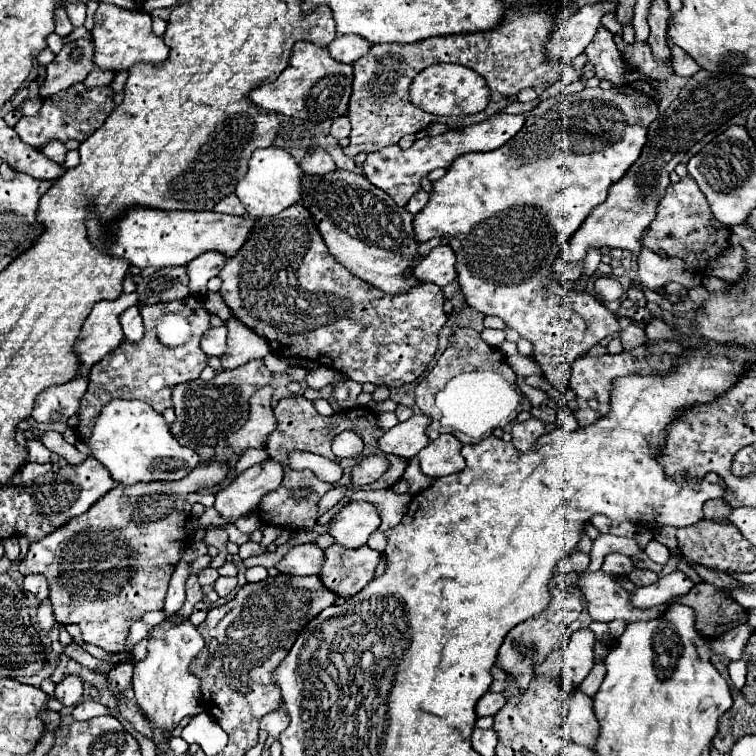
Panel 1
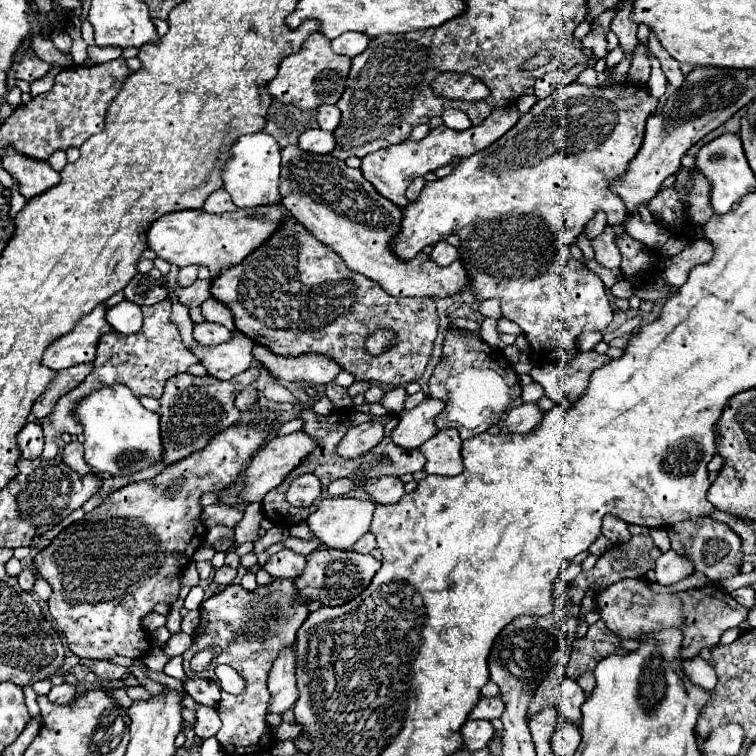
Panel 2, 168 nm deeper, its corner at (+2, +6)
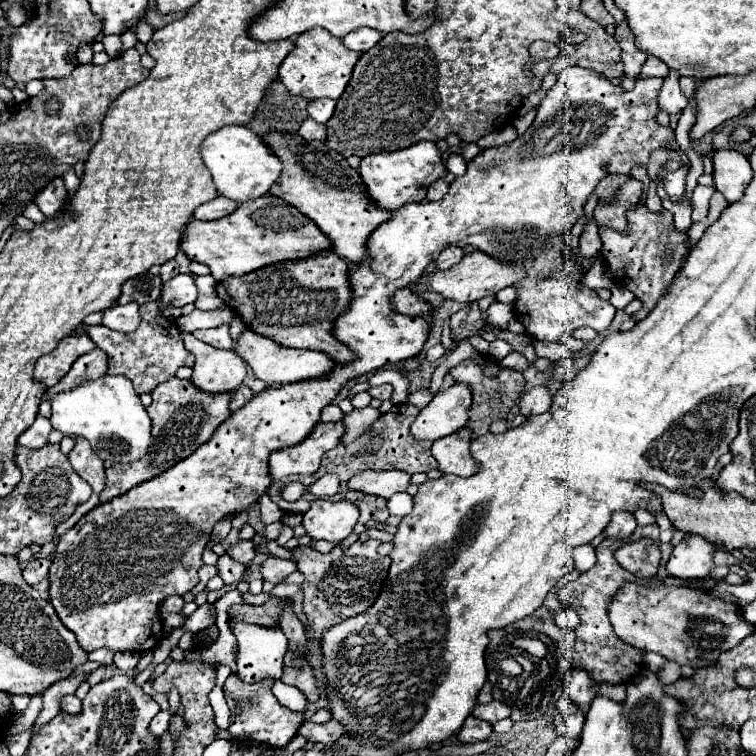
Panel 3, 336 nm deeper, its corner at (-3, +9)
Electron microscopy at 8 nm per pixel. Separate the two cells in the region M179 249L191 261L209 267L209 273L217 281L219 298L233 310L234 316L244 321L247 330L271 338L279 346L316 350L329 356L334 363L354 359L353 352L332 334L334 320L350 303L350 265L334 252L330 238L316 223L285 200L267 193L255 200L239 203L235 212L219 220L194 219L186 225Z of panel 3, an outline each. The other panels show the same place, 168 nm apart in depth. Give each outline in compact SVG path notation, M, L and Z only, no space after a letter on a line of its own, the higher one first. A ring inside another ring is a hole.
M267 193L239 203L235 212L215 221L194 219L186 227L179 249L191 261L209 267L217 282L230 276L245 276L279 262L300 261L333 249L328 236L316 223L285 200Z
M334 250L300 261L279 262L245 276L230 276L216 284L216 292L244 321L247 330L271 338L279 346L316 350L334 363L354 359L351 350L332 334L334 320L350 303L349 263Z

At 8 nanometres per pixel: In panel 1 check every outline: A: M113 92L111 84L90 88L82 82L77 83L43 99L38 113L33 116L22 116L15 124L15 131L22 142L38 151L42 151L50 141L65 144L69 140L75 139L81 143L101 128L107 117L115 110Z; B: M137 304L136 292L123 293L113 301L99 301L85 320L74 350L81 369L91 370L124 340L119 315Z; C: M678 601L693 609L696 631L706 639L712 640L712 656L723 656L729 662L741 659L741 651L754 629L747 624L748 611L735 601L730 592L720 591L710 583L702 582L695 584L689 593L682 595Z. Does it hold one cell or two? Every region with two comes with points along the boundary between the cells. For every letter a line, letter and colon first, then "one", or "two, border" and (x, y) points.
A: one
B: one
C: two, border (746, 623), (739, 624), (712, 640)

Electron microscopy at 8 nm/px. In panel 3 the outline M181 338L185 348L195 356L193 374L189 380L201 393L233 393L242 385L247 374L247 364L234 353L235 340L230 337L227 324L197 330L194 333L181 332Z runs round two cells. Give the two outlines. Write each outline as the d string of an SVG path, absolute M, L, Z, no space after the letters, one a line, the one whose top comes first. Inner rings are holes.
M227 324L216 328L197 330L193 333L193 336L215 348L224 350L234 349L235 340L230 337Z
M181 332L181 338L185 348L195 356L189 380L201 393L233 393L242 385L247 364L234 349L212 347L196 339L193 333Z

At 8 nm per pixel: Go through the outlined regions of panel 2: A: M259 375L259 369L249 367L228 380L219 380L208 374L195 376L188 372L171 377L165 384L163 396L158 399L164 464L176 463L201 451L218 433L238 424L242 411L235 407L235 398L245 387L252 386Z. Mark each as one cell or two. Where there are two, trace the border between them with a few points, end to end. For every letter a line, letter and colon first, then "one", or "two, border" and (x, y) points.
A: one

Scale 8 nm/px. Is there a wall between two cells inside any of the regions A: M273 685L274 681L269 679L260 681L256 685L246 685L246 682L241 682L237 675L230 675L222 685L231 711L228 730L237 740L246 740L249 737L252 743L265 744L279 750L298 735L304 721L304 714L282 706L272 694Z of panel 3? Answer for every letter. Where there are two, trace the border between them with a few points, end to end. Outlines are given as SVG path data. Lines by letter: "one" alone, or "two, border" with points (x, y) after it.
A: one

